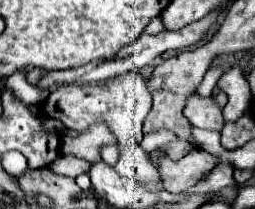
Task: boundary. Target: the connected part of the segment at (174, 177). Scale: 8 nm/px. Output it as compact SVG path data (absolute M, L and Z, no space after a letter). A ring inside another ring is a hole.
M190 149L178 163L174 163L166 153L158 151L154 165L160 173L164 189L170 193L181 193L196 185L202 175L216 165L216 159L202 149Z

